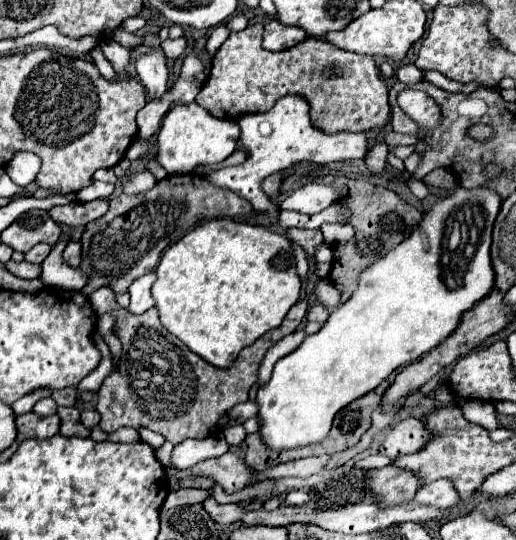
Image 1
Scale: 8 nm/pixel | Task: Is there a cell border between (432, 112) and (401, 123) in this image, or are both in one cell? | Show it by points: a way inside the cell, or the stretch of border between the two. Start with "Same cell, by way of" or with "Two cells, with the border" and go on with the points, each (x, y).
Two cells, with the border (411, 87), (402, 90), (398, 94), (397, 101), (400, 108), (412, 120), (415, 120), (425, 133)

